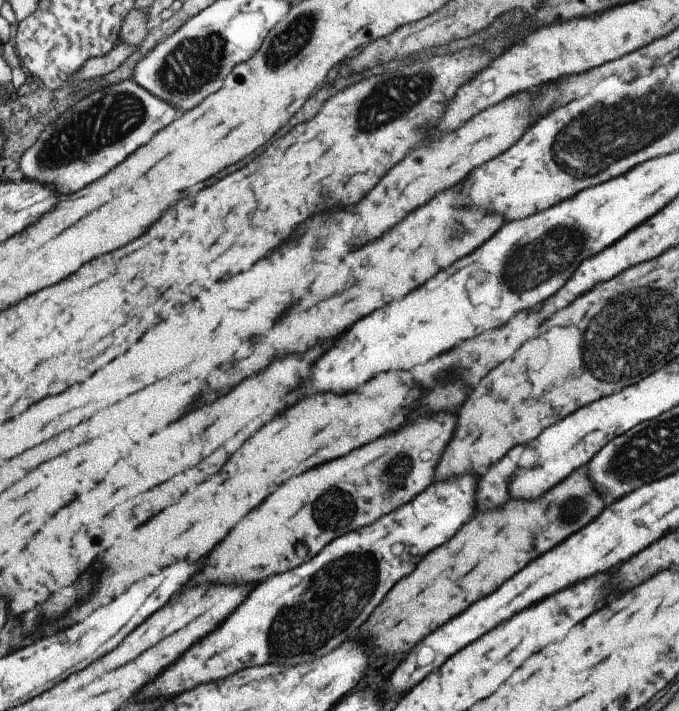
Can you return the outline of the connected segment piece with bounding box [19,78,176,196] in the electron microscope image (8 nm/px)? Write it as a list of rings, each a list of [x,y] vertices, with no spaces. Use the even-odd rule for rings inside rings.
[[[131,78],[110,85],[103,91],[94,91],[86,98],[80,99],[72,108],[67,108],[52,124],[39,133],[38,140],[26,149],[19,160],[19,169],[23,178],[48,185],[56,190],[60,196],[74,194],[76,190],[88,186],[90,182],[98,180],[100,176],[108,174],[114,166],[126,160],[136,148],[148,144],[156,132],[166,128],[170,122],[176,120],[176,110],[168,106],[168,102],[150,94],[145,88],[136,84]]]

